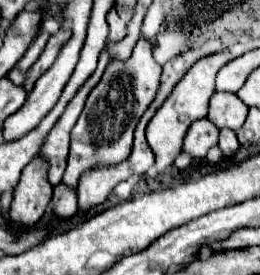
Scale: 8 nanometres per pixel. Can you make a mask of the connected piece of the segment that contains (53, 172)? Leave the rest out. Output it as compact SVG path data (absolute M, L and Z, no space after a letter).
M102 52L100 60L98 60L96 72L92 74L92 78L88 78L84 82L84 86L80 88L80 92L70 100L70 104L66 106L64 114L54 124L54 128L48 132L48 136L46 136L44 144L42 144L42 150L40 150L38 158L42 158L48 164L48 182L52 186L58 186L62 182L62 176L64 176L64 170L66 170L66 160L68 160L70 130L76 124L76 120L78 120L78 116L80 116L82 108L84 108L84 102L86 102L88 94L100 82L106 66L108 66L108 56L104 56L104 52Z

